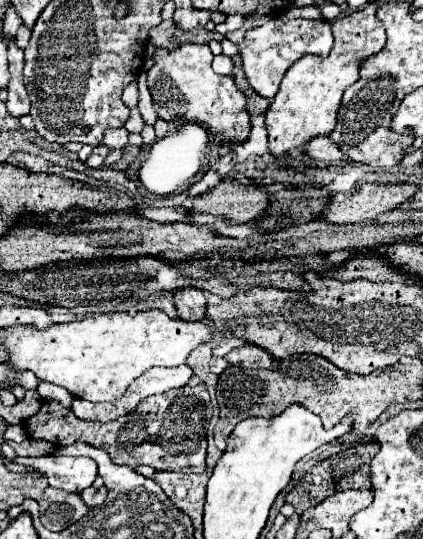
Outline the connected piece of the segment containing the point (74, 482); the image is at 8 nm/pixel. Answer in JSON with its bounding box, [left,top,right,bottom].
[28,457,98,493]

